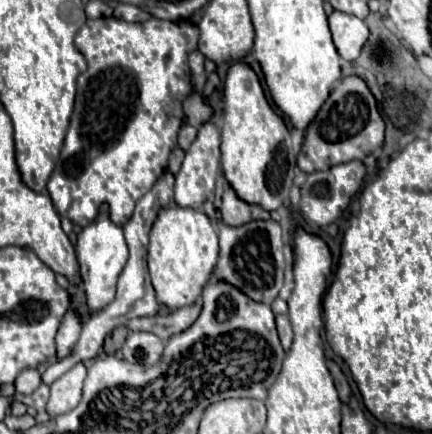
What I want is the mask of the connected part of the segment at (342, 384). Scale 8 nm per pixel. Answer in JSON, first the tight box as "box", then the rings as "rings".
{"box":[328,360,350,402],"rings":[[[328,360],[328,370],[330,370],[332,378],[334,378],[334,384],[336,384],[336,390],[340,394],[340,400],[348,402],[348,398],[350,398],[350,386],[348,386],[348,380],[346,380],[344,372],[340,370],[340,366],[336,362],[330,362],[330,360]]]}

